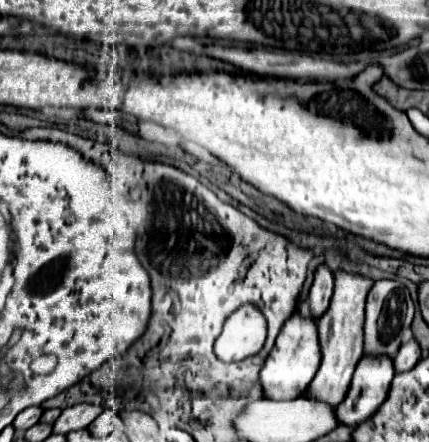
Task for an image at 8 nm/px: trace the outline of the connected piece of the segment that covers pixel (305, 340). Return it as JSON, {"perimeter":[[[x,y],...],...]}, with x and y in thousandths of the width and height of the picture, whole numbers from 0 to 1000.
{"perimeter":[[[685,701],[685,710],[662,729],[657,751],[648,756],[643,778],[606,842],[606,860],[620,896],[639,905],[676,905],[685,896],[699,896],[723,873],[723,860],[741,842],[746,814],[751,801],[741,774],[741,729],[727,715],[709,719],[699,715],[695,701]]]}

